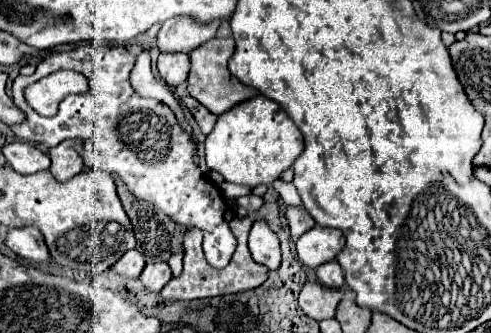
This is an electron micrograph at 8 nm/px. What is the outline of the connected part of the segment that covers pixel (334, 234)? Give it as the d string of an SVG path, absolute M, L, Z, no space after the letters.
M318 225L296 241L298 259L312 269L316 269L322 263L334 261L344 247L346 247L346 237L340 233L340 229L318 227Z

